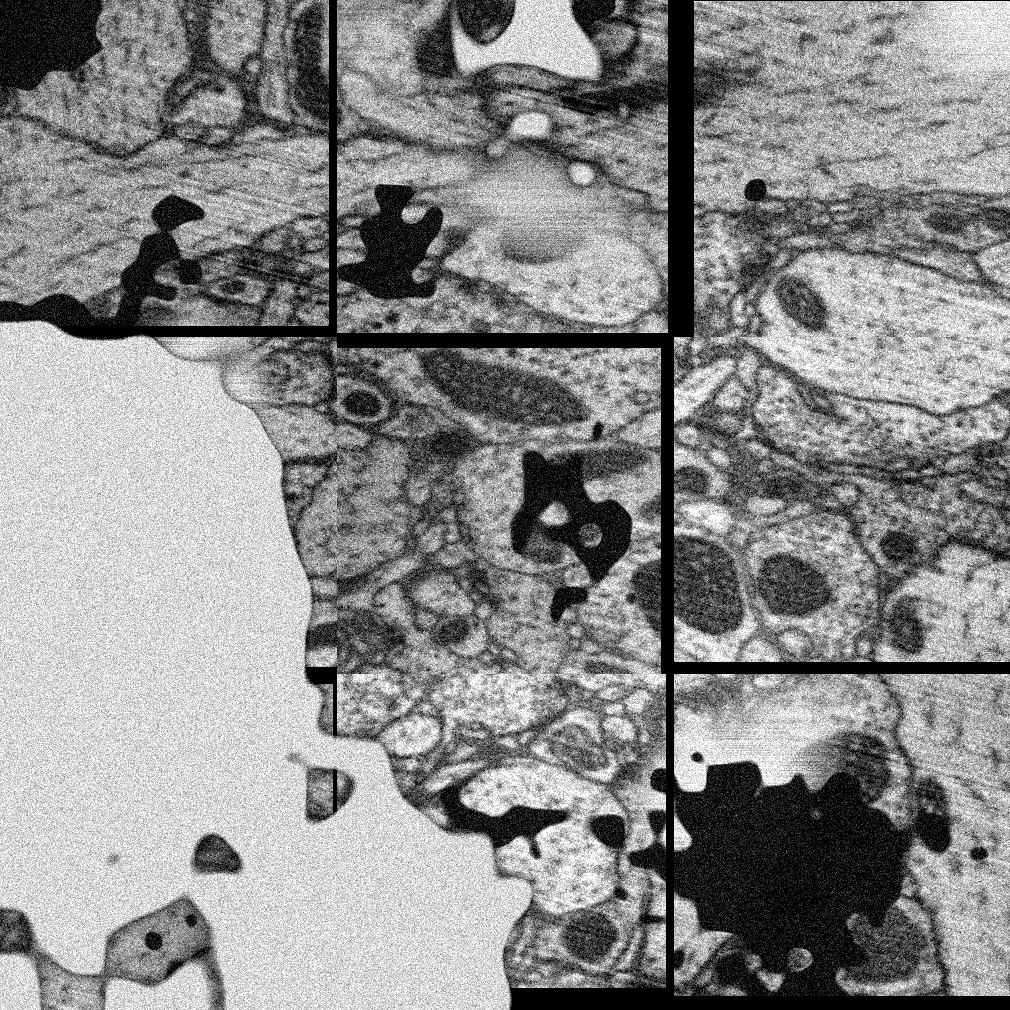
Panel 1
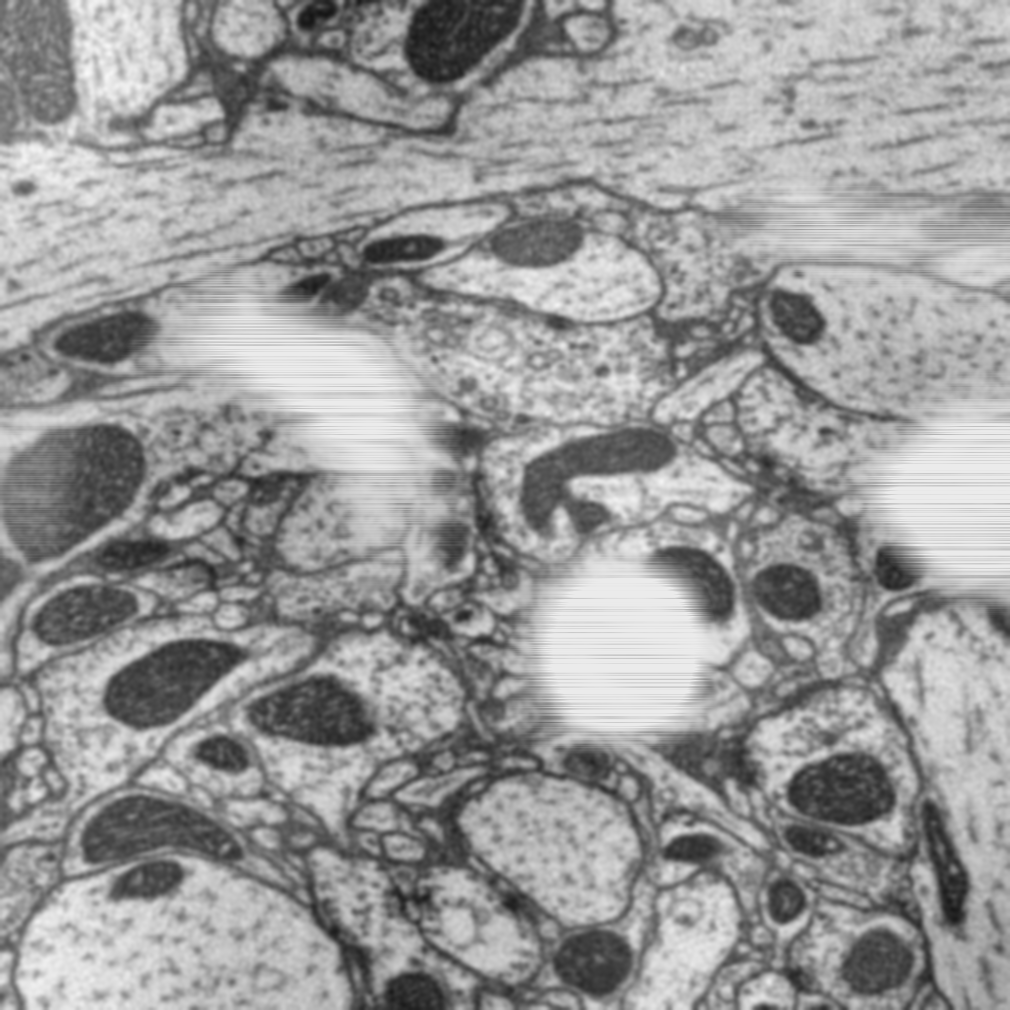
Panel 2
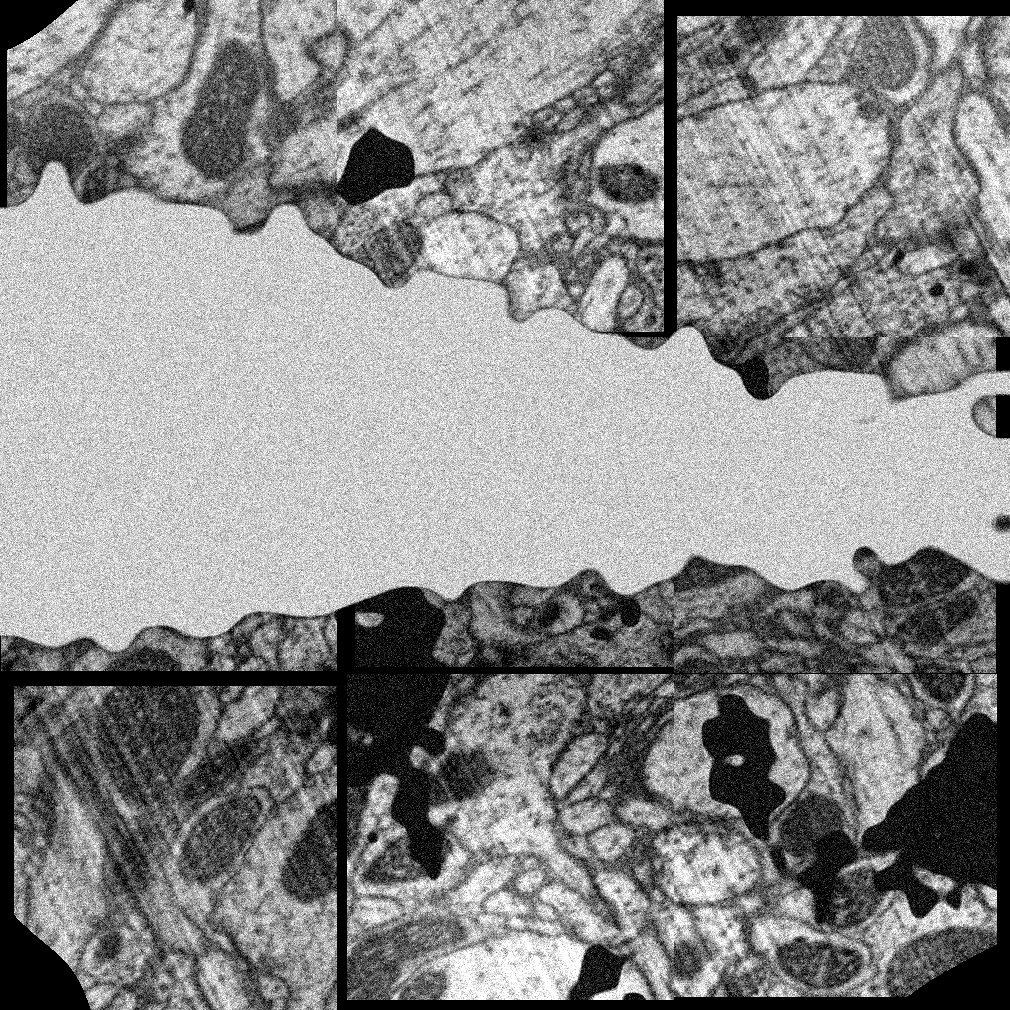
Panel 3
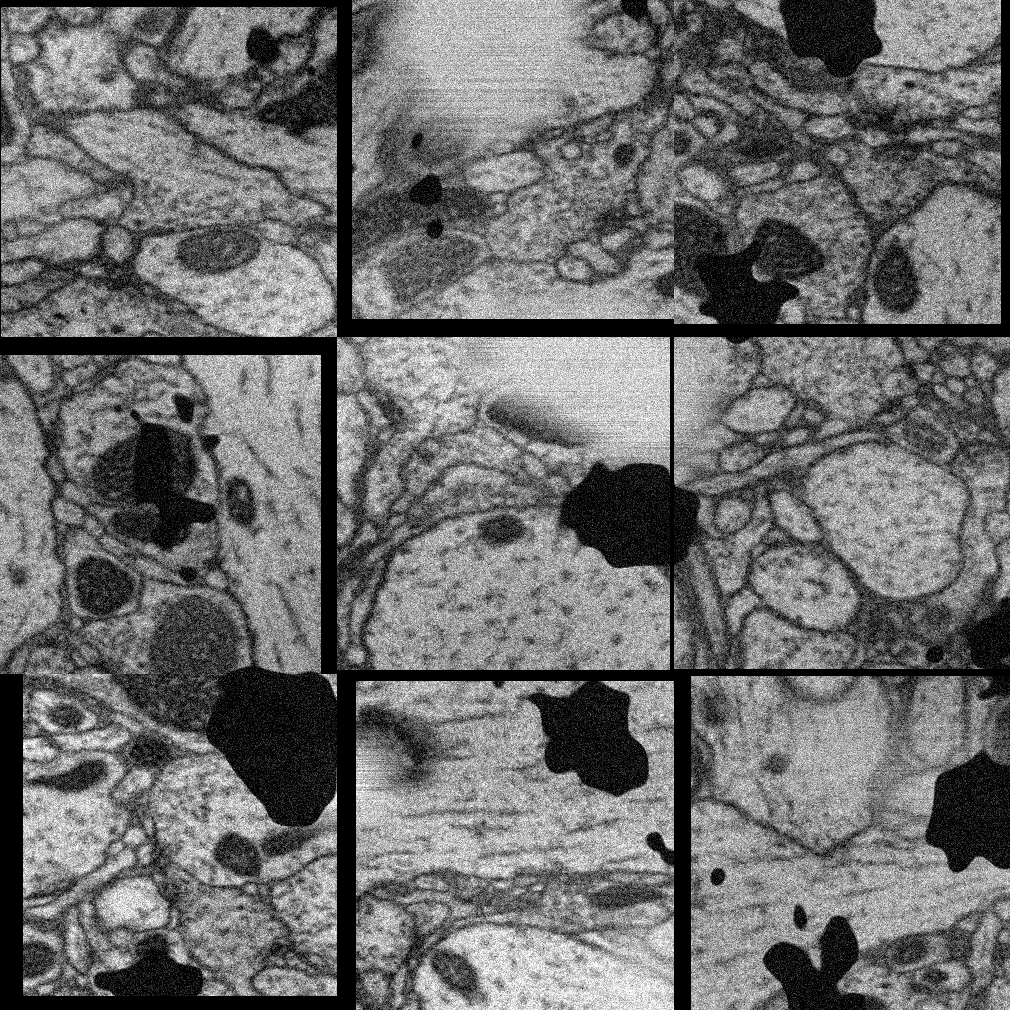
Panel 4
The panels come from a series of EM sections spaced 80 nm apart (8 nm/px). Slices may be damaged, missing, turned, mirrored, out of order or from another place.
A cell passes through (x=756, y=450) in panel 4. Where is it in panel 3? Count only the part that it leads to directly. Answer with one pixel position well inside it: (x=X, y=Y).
(x=583, y=819)

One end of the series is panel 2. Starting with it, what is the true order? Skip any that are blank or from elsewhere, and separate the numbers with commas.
2, 3, 1, 4

